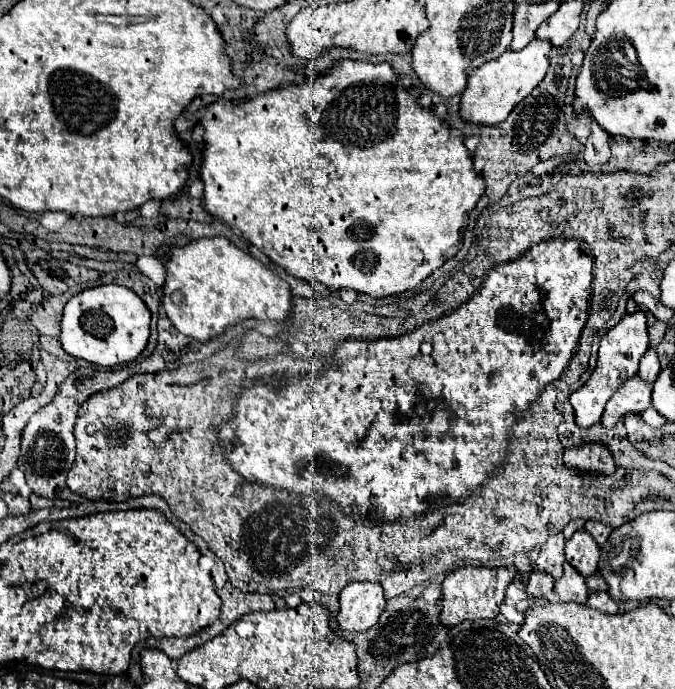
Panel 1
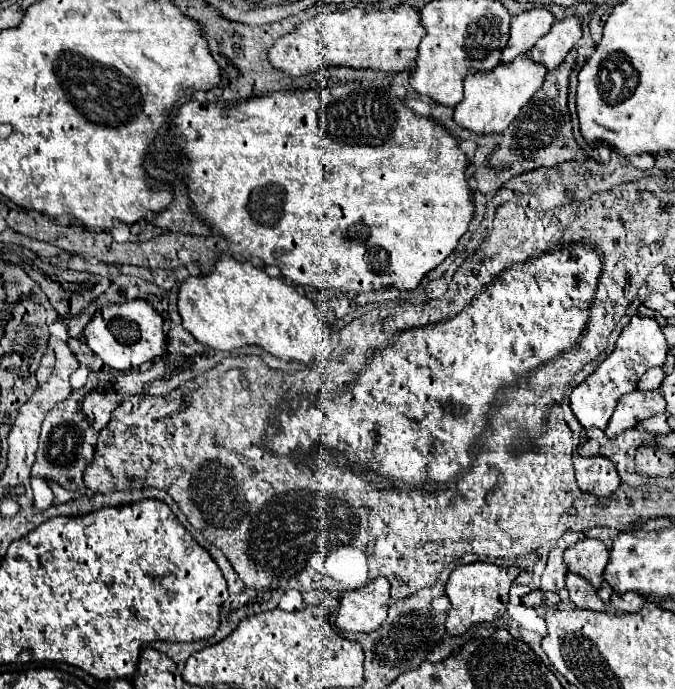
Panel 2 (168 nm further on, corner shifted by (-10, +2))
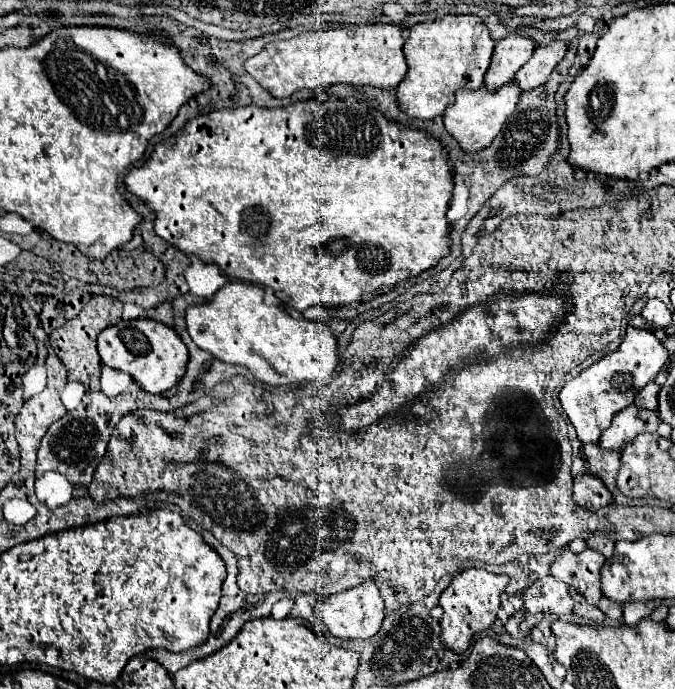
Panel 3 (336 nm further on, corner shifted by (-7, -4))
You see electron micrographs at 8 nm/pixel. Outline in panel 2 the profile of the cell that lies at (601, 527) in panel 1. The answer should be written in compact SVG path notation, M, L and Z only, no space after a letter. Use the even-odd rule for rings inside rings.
M592 527L592 529L588 529L588 531L586 531L586 537L600 539L600 541L610 549L618 533L620 533L618 529L610 529L610 527Z

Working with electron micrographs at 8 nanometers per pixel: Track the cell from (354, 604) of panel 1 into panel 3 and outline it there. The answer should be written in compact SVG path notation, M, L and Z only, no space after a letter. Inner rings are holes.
M365 581L353 589L347 589L343 593L331 595L321 603L321 617L327 629L333 637L339 639L369 639L381 629L383 621L383 599L379 595L379 589L375 581Z

